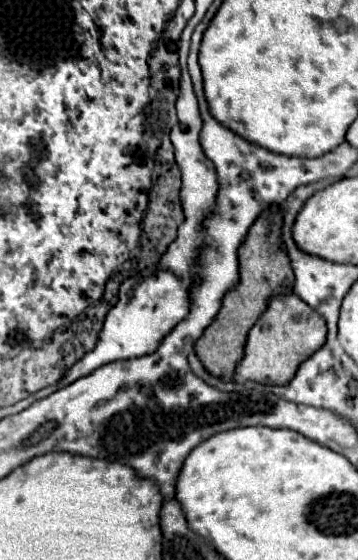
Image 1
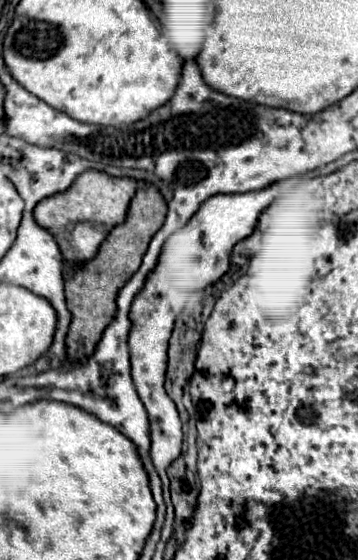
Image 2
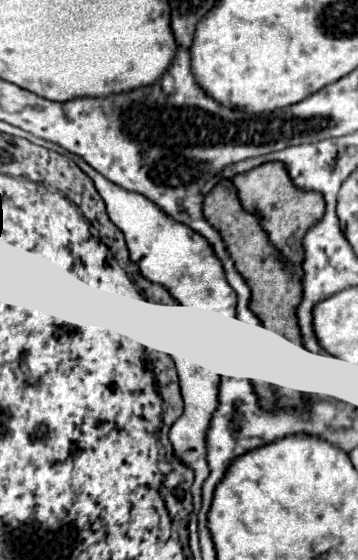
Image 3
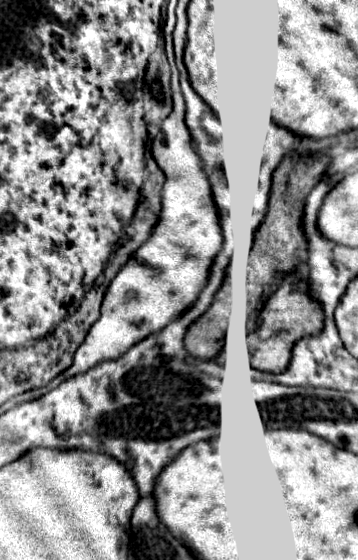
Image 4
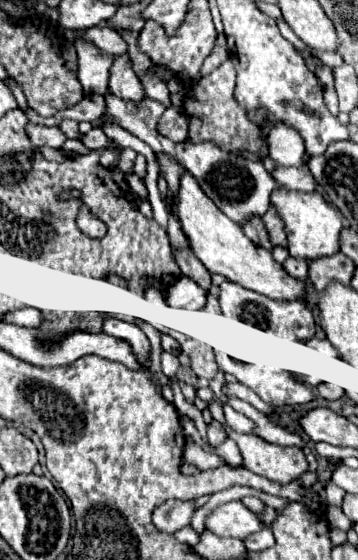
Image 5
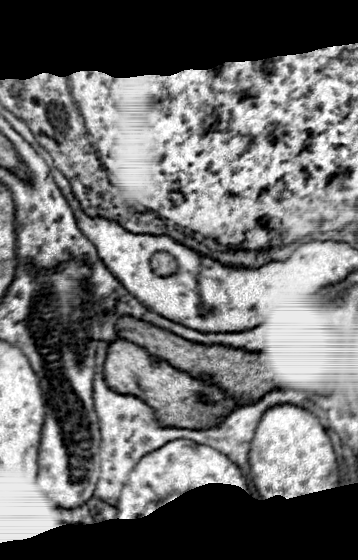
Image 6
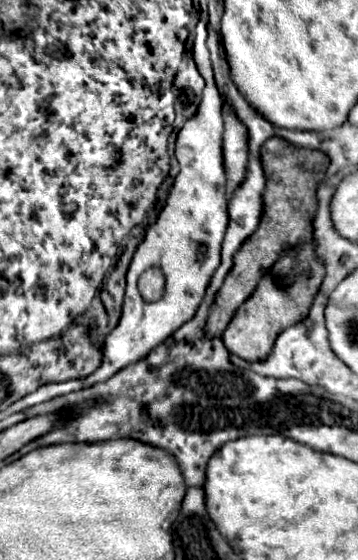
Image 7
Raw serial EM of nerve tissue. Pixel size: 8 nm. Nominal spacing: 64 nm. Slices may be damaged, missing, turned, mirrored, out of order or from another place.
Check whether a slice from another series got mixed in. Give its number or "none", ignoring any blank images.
5

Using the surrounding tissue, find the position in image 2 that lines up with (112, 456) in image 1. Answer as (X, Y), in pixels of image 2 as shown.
(251, 103)

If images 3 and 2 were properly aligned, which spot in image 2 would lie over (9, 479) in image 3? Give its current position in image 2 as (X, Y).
(341, 454)

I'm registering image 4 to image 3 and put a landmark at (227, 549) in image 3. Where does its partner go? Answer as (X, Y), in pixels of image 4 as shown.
(195, 28)

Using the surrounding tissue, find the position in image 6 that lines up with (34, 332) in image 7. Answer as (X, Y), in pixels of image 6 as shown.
(108, 148)

